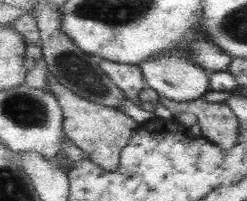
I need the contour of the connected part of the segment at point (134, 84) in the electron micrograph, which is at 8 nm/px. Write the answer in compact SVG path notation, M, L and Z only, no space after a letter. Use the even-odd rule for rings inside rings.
M101 59L103 71L122 89L135 104L139 103L139 93L148 85L140 65L128 62Z

